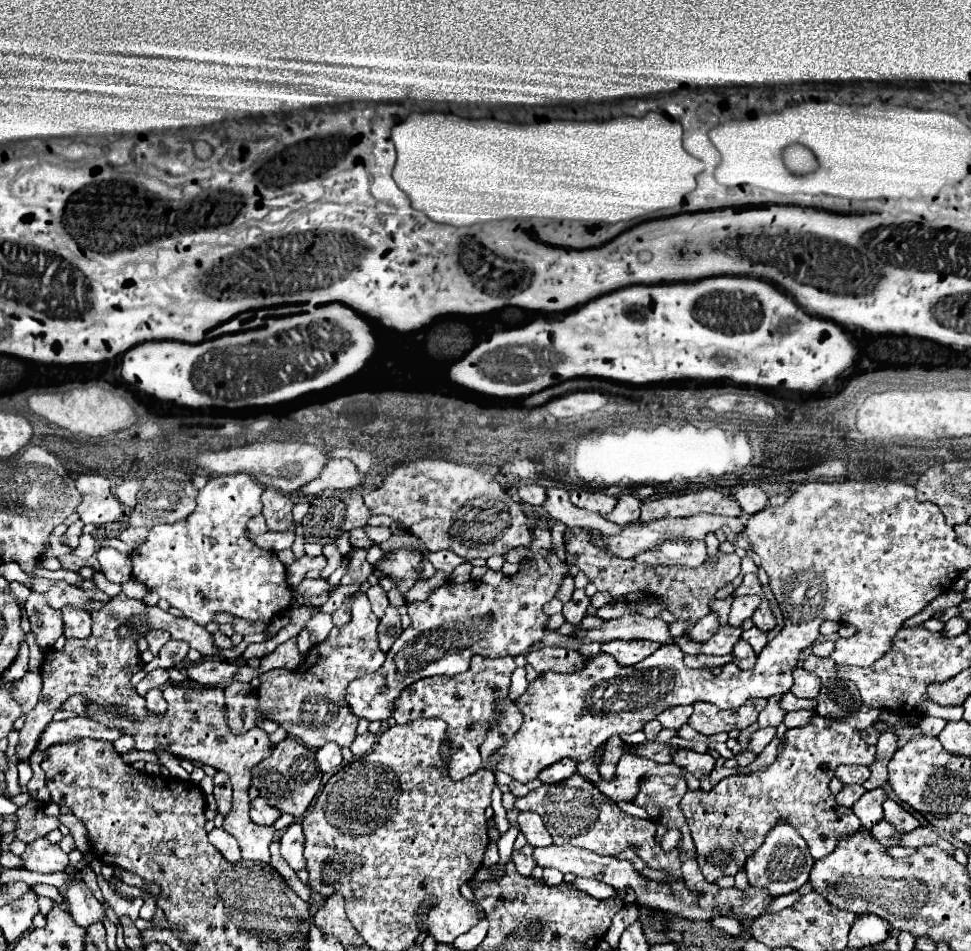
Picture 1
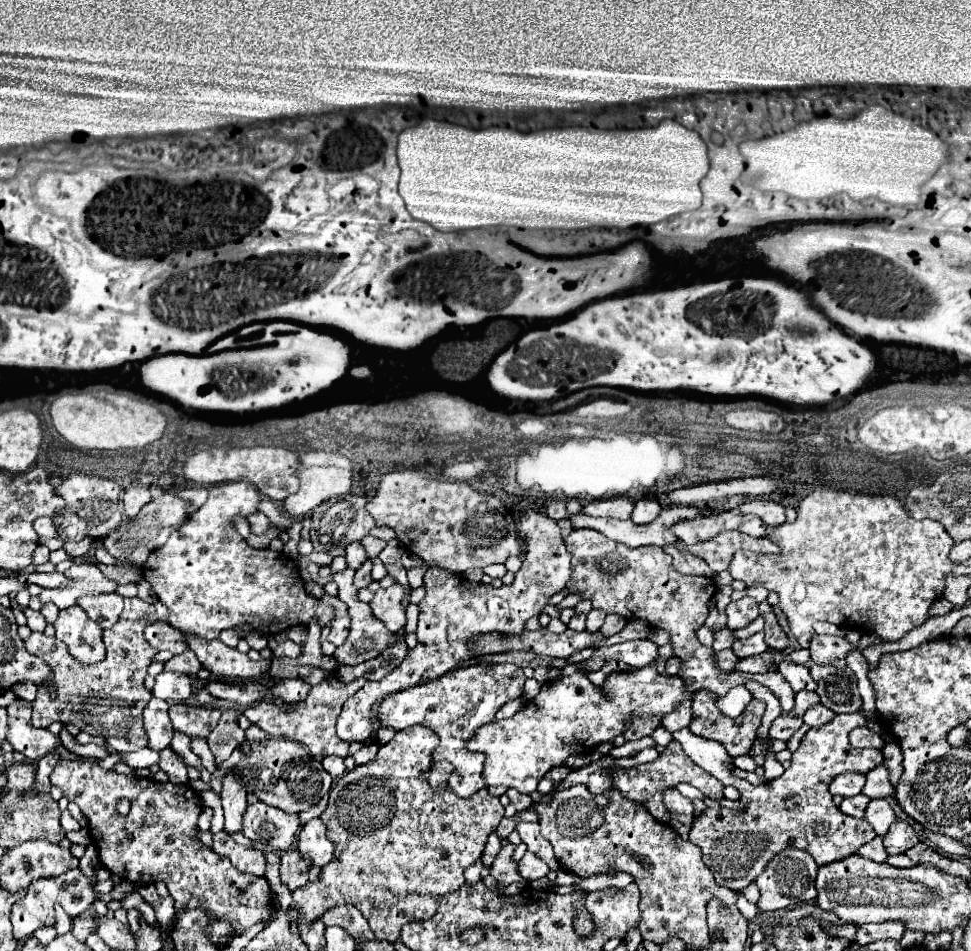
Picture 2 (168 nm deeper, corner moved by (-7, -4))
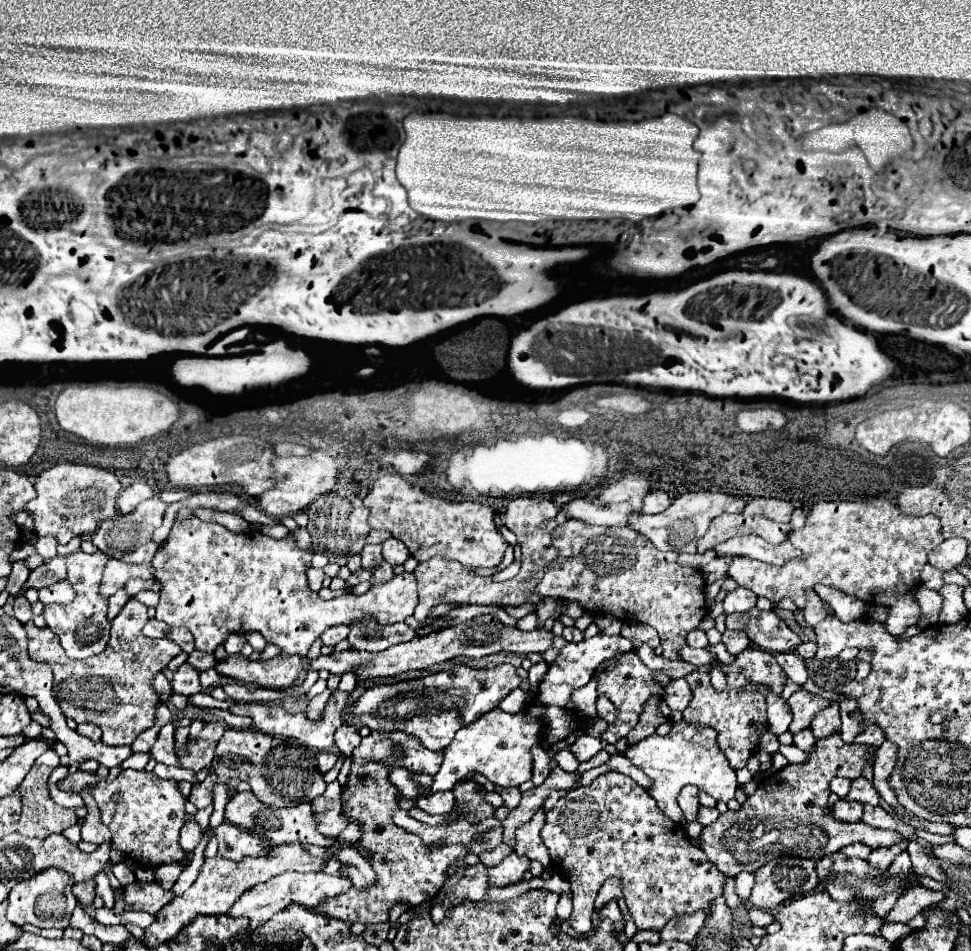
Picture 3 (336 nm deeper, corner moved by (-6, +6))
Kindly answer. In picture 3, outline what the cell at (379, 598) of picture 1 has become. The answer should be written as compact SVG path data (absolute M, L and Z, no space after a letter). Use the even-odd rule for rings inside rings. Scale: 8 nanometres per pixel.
M197 517L183 519L183 521L179 521L179 523L173 525L173 529L171 529L171 533L169 533L169 539L157 549L155 559L153 559L153 563L151 563L153 569L155 569L155 579L161 583L161 601L159 601L159 605L157 605L157 615L155 615L155 619L157 619L157 621L165 621L167 625L175 625L175 627L187 627L187 629L193 633L193 637L195 637L195 647L201 649L201 651L205 651L205 653L213 653L217 645L225 643L225 639L227 639L229 633L259 631L267 641L279 645L279 647L283 649L281 655L293 655L293 653L297 653L297 655L307 655L307 653L309 653L309 647L313 645L313 641L315 641L327 627L341 625L341 623L349 625L351 621L361 619L361 617L365 617L365 615L373 615L381 625L391 625L391 623L397 623L397 621L405 621L409 615L413 615L415 605L417 605L417 581L413 579L413 573L407 573L407 571L405 571L405 573L401 573L401 575L393 575L389 581L373 585L373 587L371 587L367 593L363 593L363 595L345 593L345 595L341 595L341 597L335 597L335 599L329 599L329 601L327 601L327 599L321 599L319 593L315 593L315 591L309 589L309 583L307 583L307 577L305 577L305 569L311 565L311 557L313 557L313 555L301 551L291 537L271 539L271 537L267 537L267 535L263 535L263 533L233 533L233 531L225 529L223 525L219 525L219 523L205 523L205 521L197 519Z

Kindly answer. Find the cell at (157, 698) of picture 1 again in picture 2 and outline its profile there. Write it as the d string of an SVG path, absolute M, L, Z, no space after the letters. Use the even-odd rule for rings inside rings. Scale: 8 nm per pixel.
M150 699L150 703L144 709L144 729L148 735L148 747L154 751L162 751L170 745L174 727L168 717L168 703Z

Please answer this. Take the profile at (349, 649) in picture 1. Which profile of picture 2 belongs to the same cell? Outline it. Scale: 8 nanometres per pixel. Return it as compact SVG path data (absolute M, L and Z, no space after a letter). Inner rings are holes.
M330 675L320 685L312 687L306 701L298 703L294 711L286 711L284 707L278 707L272 701L260 701L258 705L252 705L250 709L244 709L244 715L250 723L258 725L270 737L284 737L284 739L292 739L292 741L298 741L298 743L306 745L310 749L312 757L318 757L318 759L324 759L326 755L346 757L350 745L346 745L346 741L338 741L336 719L342 711L342 705L346 703L346 699L352 697L364 683L366 683L366 679L356 679L350 685L346 685L340 677Z

